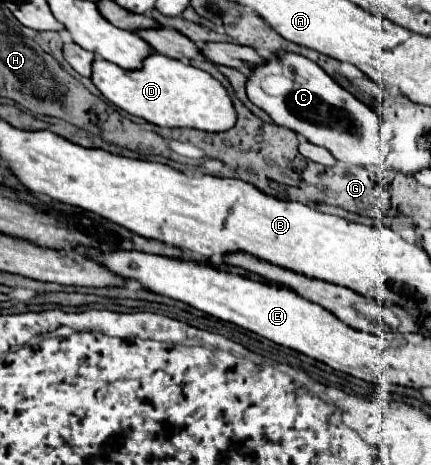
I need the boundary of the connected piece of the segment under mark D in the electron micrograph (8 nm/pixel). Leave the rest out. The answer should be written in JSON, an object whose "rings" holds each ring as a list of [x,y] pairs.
{"rings":[[[151,54],[143,60],[143,66],[137,70],[121,70],[121,66],[107,62],[103,58],[95,58],[93,60],[93,74],[91,74],[91,82],[99,88],[99,92],[113,102],[115,106],[119,106],[121,110],[145,118],[151,124],[157,126],[169,126],[169,128],[199,128],[199,130],[207,130],[207,132],[225,132],[235,124],[235,110],[233,110],[233,102],[227,94],[227,90],[221,86],[221,82],[217,82],[211,74],[185,64],[181,60],[171,60],[163,54]]]}

